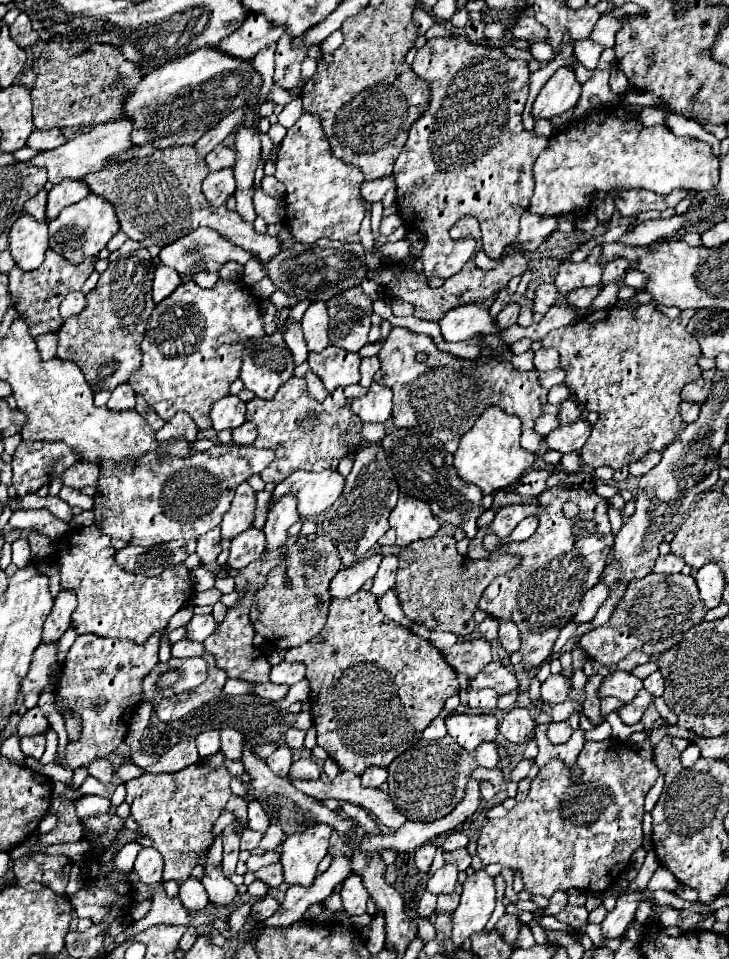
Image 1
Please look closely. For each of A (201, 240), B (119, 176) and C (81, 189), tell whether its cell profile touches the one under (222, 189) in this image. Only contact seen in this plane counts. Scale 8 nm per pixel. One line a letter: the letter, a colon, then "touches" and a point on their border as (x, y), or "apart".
A: apart
B: touches (204, 193)
C: apart

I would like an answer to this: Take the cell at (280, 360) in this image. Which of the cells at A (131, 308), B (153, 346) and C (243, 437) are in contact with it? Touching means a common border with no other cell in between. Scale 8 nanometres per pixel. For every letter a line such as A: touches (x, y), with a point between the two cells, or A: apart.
A: apart
B: touches (244, 349)
C: apart

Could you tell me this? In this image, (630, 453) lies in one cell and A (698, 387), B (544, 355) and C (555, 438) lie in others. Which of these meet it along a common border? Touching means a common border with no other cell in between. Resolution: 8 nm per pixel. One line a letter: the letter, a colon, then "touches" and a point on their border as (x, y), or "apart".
A: touches (687, 384)
B: touches (556, 350)
C: touches (587, 438)

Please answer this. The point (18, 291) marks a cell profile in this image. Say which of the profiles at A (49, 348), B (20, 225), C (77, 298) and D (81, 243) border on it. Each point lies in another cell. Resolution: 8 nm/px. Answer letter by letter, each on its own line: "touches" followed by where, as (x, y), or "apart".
A: touches (44, 333)
B: touches (35, 268)
C: touches (62, 301)
D: touches (68, 260)

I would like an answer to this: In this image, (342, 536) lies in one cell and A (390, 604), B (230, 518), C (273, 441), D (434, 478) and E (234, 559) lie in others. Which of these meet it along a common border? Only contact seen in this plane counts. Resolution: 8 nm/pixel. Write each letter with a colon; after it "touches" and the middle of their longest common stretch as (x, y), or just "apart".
A: apart
B: apart
C: touches (359, 448)
D: touches (390, 468)
E: apart

